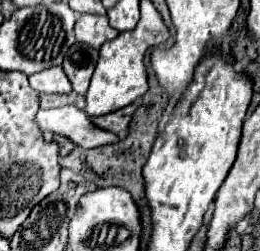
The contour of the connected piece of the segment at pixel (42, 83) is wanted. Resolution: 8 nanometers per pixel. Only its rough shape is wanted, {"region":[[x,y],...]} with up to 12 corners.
{"region":[[61,66],[29,76],[41,94],[69,94],[71,82]]}

